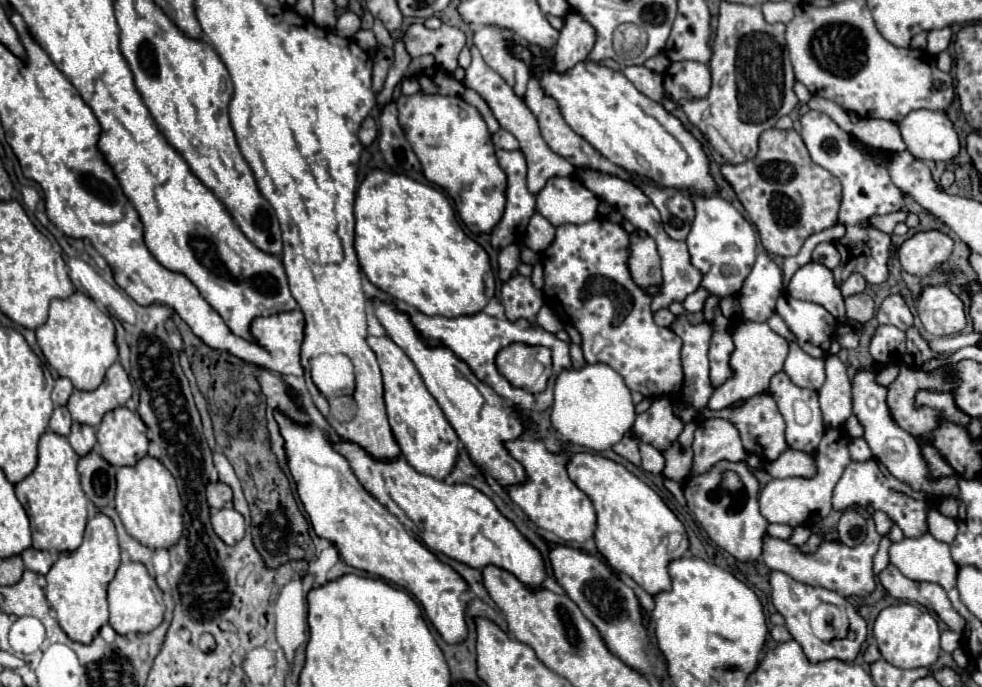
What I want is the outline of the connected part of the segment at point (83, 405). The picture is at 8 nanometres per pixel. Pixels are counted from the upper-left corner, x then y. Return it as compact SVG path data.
M115 362L107 370L105 380L101 382L101 386L97 390L93 390L93 392L75 390L69 398L67 408L75 422L97 428L99 422L103 420L103 414L107 414L119 406L125 406L125 402L131 396L133 396L133 386L129 382L129 376L123 370L123 366L119 362Z

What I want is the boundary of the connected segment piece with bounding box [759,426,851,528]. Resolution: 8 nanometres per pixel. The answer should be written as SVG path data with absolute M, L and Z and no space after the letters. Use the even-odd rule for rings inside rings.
M843 426L839 430L825 430L817 450L815 450L815 466L817 474L815 478L783 478L783 480L771 480L765 490L759 494L761 514L767 518L767 522L787 524L787 526L815 526L831 512L831 492L835 484L839 482L845 466L851 462L849 448L847 448L849 436Z

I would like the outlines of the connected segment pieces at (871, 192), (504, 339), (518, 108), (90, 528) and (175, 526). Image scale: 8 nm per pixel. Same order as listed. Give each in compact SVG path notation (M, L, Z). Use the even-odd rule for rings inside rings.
M809 110L801 116L801 138L811 154L811 160L825 170L829 170L833 176L837 176L843 184L843 200L839 210L839 222L847 226L847 234L837 242L837 246L845 248L851 258L859 258L859 262L841 262L839 268L833 270L835 282L841 284L849 274L859 272L865 276L871 284L881 284L887 280L887 258L889 258L889 246L891 238L889 234L883 234L867 224L867 218L873 214L891 214L901 210L903 206L903 194L901 190L891 182L887 168L877 164L869 152L857 150L853 146L851 134L843 132L827 114ZM869 250L869 258L861 258Z
M415 312L411 314L411 320L415 324L415 328L419 330L419 334L427 340L427 344L431 346L447 346L451 348L461 360L465 360L471 370L477 374L477 378L485 384L489 384L499 396L503 398L509 398L513 404L517 404L519 408L523 410L545 410L553 404L553 386L555 386L555 376L563 370L569 370L571 368L571 356L569 356L569 344L559 340L555 334L543 330L541 326L537 324L531 324L527 320L515 320L515 322L509 322L509 320L499 320L499 318L493 318L493 316L487 316L485 312L479 312L475 316L457 316L457 318L445 318L445 316L425 316L421 312ZM513 342L523 342L523 344L529 344L529 346L549 346L553 350L553 354L557 354L559 350L559 366L555 362L555 376L549 380L547 384L547 390L541 392L541 394L531 394L527 390L521 390L521 388L513 388L495 368L495 356L501 348L513 344Z
M471 46L471 58L473 60L471 60L471 66L465 70L463 86L475 90L489 104L489 108L493 110L493 114L495 114L497 122L501 124L501 128L507 130L507 132L511 132L519 140L519 146L521 146L519 150L523 152L523 156L527 160L527 188L529 188L529 192L537 194L547 184L549 178L555 178L555 176L573 176L575 174L575 166L569 164L563 156L555 154L545 144L545 140L543 140L543 136L539 132L539 126L537 126L537 118L527 108L527 104L523 102L523 98L519 98L511 90L511 86L507 86L507 82L503 82L503 78L483 62L483 58L481 58L481 54L479 54L479 50L475 46Z
M97 514L95 518L91 518L87 522L83 544L75 552L69 552L69 554L61 552L59 560L51 566L49 574L45 576L47 578L45 594L47 594L47 600L49 600L51 608L57 614L59 626L69 636L69 640L81 642L81 644L91 644L91 640L101 630L101 626L107 624L107 618L109 618L109 612L107 612L107 586L113 580L119 564L121 564L121 560L119 560L119 544L117 544L115 526L113 526L113 522L105 514Z
M145 456L135 466L123 466L117 470L115 508L127 534L131 534L131 538L137 538L139 544L151 550L171 548L181 538L183 532L181 496L175 478L157 458Z

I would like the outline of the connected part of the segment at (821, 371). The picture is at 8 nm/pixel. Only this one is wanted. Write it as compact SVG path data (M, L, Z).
M791 344L783 372L797 386L809 388L809 390L819 390L825 382L825 360L823 358L811 358L797 344Z

